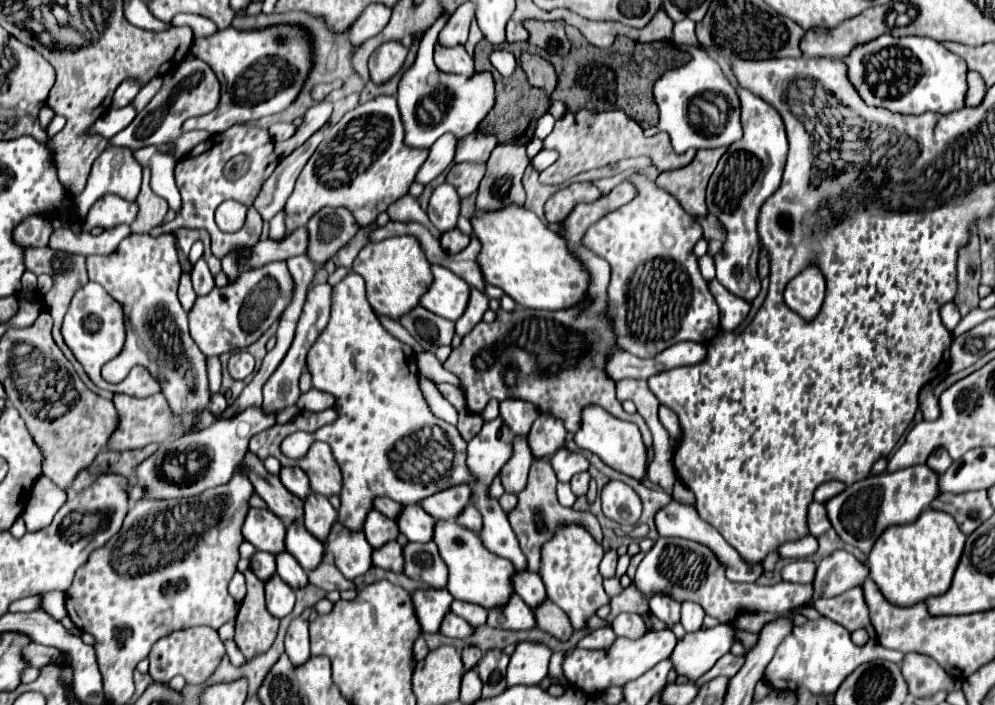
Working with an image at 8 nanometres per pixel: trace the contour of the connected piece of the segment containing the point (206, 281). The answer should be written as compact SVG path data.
M200 258L196 264L194 264L194 270L192 270L192 284L194 284L194 292L198 296L206 296L214 290L214 276L208 272L208 264L204 264L204 258Z

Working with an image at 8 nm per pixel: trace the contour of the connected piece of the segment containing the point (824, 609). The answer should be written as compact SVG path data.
M852 588L832 600L816 600L814 608L826 618L842 624L844 628L858 630L870 624L868 608L862 596L862 588Z

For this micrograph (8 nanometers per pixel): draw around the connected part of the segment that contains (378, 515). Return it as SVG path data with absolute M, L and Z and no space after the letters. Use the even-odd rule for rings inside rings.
M372 510L364 524L364 534L372 548L382 548L384 544L396 540L400 536L396 520L388 520L382 512Z

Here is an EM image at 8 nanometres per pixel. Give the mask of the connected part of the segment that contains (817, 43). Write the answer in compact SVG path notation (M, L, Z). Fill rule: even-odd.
M876 6L862 12L856 18L842 22L838 28L830 30L808 30L800 48L808 58L846 58L856 44L868 44L882 34L892 34L892 28L886 24L886 6Z

